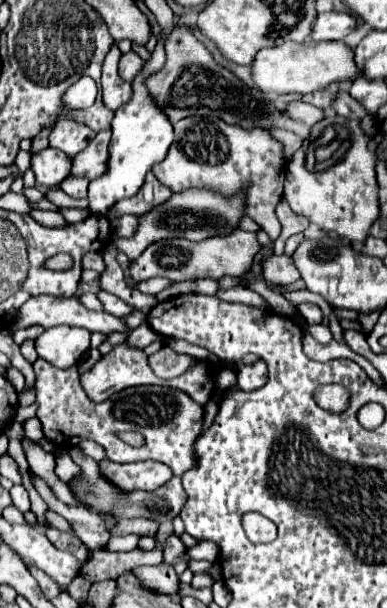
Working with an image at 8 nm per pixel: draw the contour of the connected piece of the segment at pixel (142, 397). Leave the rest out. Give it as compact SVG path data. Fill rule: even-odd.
M37 359L35 365L35 397L37 397L37 419L43 425L43 435L57 447L73 447L75 439L61 439L65 437L79 437L91 439L99 443L107 451L107 459L117 463L133 463L133 461L159 461L171 467L173 475L181 477L185 471L197 465L195 457L195 441L203 433L203 415L205 409L201 403L193 401L187 393L171 387L129 387L115 395L111 395L103 403L93 403L80 383L78 365L67 369L57 369L49 365L45 359ZM123 431L139 431L145 437L145 447L133 449L119 439Z

